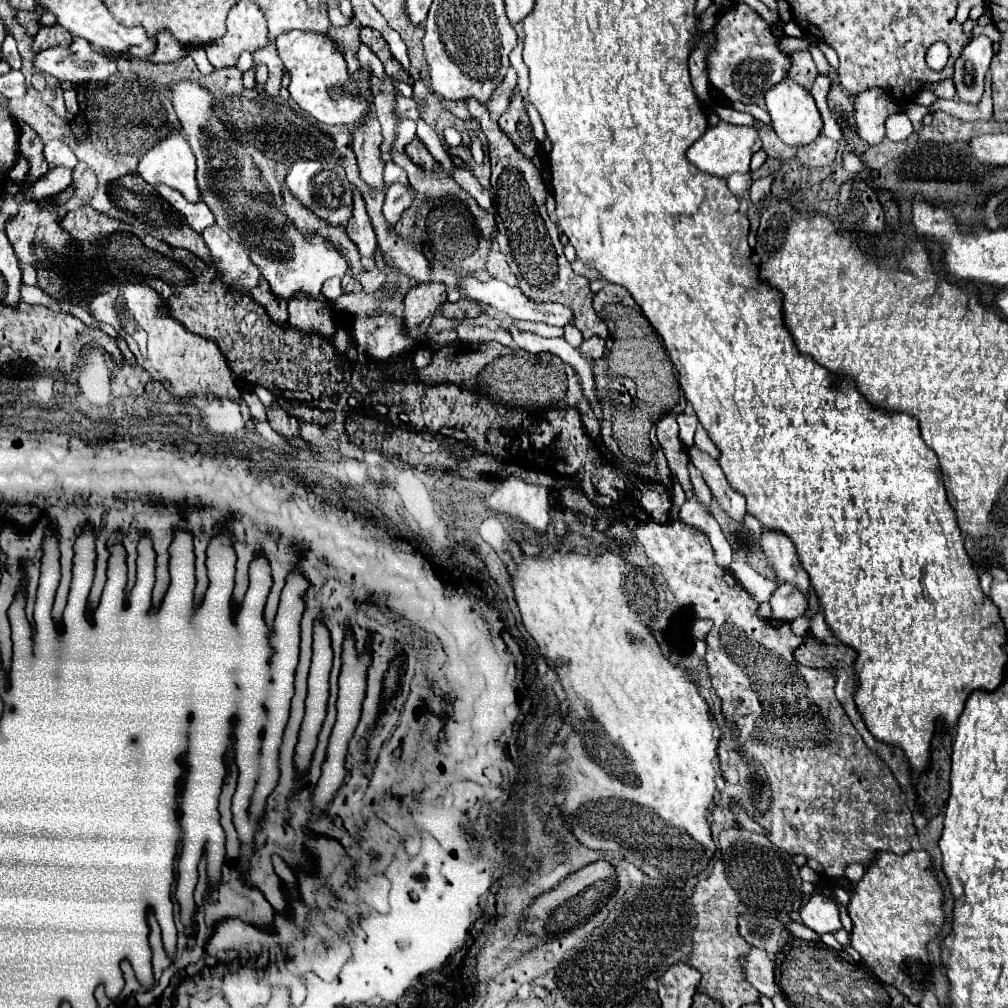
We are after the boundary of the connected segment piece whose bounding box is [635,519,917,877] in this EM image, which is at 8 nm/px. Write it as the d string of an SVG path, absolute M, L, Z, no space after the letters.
M675 519L667 525L653 521L640 523L635 532L649 561L659 569L677 597L677 603L691 605L699 619L713 619L713 629L707 635L705 661L709 665L711 683L723 701L723 715L729 721L735 721L739 731L739 753L757 759L761 763L759 771L767 773L763 779L773 791L773 803L769 813L761 815L757 823L769 831L769 841L793 855L803 853L809 859L819 861L829 877L843 877L845 867L851 863L869 867L877 853L883 851L907 853L917 829L905 793L883 759L865 745L859 733L855 733L853 723L835 697L837 675L827 669L809 669L793 657L793 651L807 639L807 633L795 635L789 623L777 627L757 615L759 603L731 571L715 563L709 537L701 529Z

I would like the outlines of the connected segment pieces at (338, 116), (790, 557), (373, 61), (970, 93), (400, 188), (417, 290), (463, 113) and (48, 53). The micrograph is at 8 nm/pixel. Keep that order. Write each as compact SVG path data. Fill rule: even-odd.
M292 30L279 35L275 39L275 47L283 61L285 73L289 75L287 89L291 93L291 99L303 111L307 111L317 121L327 125L347 125L347 127L363 125L363 119L369 113L369 103L361 99L361 95L351 95L349 91L345 91L345 83L349 83L351 75L347 71L341 45L335 39L331 39L327 33ZM333 87L341 87L341 99L331 99Z
M763 529L761 547L765 549L769 565L775 569L777 579L781 583L795 583L805 595L809 595L809 575L797 559L797 549L793 547L793 541L785 533Z
M361 44L359 51L357 52L357 58L361 65L368 65L372 69L373 73L381 79L387 77L381 61L377 56L367 47L365 44Z
M985 35L971 37L955 61L957 97L965 103L977 103L983 95L983 77L993 57L993 41Z
M393 183L387 189L387 199L385 199L383 211L385 211L385 219L389 225L395 225L399 221L401 213L415 201L415 195L417 195L417 191L413 187L405 187L401 183Z
M417 283L405 295L405 331L421 339L427 333L427 327L437 313L437 309L447 301L443 283Z
M459 99L459 101L441 101L441 105L447 109L447 111L451 111L453 115L457 115L459 119L469 119L469 109L467 109L467 105L465 105L465 101L463 99Z
M73 37L73 43L67 49L49 47L49 49L39 51L39 55L35 59L35 67L37 67L37 71L55 75L57 79L69 81L73 85L83 83L83 81L89 81L89 83L91 81L105 81L107 77L111 77L117 71L117 65L111 57L93 51L93 47L89 47L89 43L85 43L85 39L81 39L81 37Z

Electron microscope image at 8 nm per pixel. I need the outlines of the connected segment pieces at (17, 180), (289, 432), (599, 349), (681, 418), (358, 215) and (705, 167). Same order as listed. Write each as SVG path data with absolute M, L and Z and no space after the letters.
M19 155L19 157L17 157L17 163L13 165L13 169L9 169L9 179L11 179L15 185L19 185L21 189L25 189L25 187L31 185L31 183L27 181L27 171L29 171L29 161L27 161L23 155Z
M279 405L267 407L267 421L269 425L283 437L297 437L299 435L299 423L293 415L289 415Z
M591 337L591 339L585 339L583 345L581 345L581 353L589 359L603 359L603 353L605 353L605 339L601 337Z
M689 409L689 411L685 411L685 413L679 413L677 415L677 423L679 423L679 437L681 437L681 441L689 447L689 445L693 445L693 435L695 435L695 429L697 429L697 415Z
M353 189L353 217L347 223L347 233L353 239L353 243L357 245L361 255L373 257L373 253L377 249L377 239L375 239L375 231L369 223L369 215L365 211L365 201L363 201L361 193L357 193L357 189Z
M719 121L715 127L709 127L699 141L695 141L691 145L691 149L687 151L689 161L703 173L715 175L715 177L729 177L733 173L745 173L749 171L749 163L751 157L761 149L761 139L755 127L739 127L739 125L731 125L725 121Z

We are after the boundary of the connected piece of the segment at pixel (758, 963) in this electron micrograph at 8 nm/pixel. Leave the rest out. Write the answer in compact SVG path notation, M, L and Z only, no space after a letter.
M751 947L751 953L747 955L747 959L741 961L745 967L745 975L747 981L765 997L775 997L781 995L781 987L775 983L775 963L767 957L767 953L763 949Z

